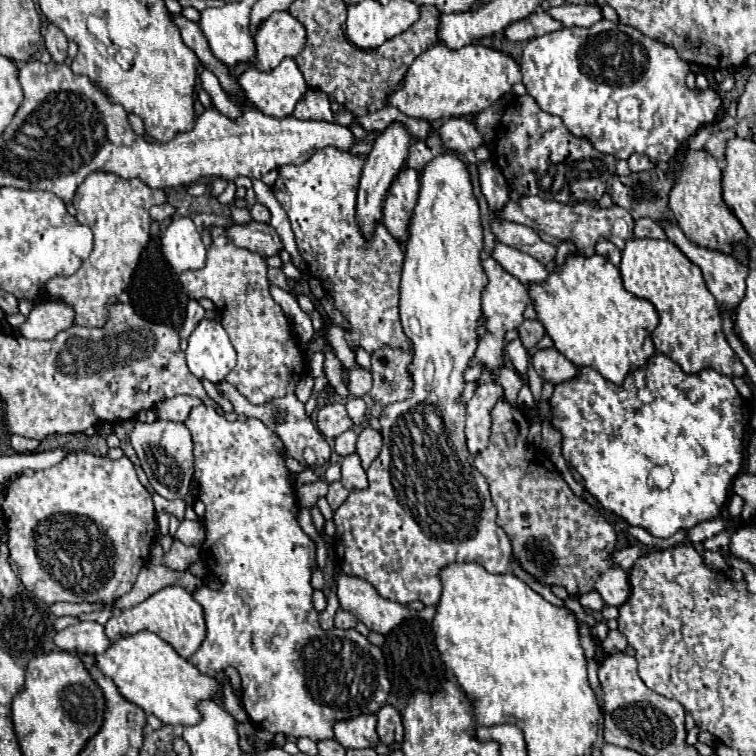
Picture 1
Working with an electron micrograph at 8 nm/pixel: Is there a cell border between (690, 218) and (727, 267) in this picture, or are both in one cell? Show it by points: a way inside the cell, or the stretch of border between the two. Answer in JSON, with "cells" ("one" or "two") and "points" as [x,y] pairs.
{"cells":"two","points":[[674,222],[678,223],[684,234],[694,244],[731,255]]}

